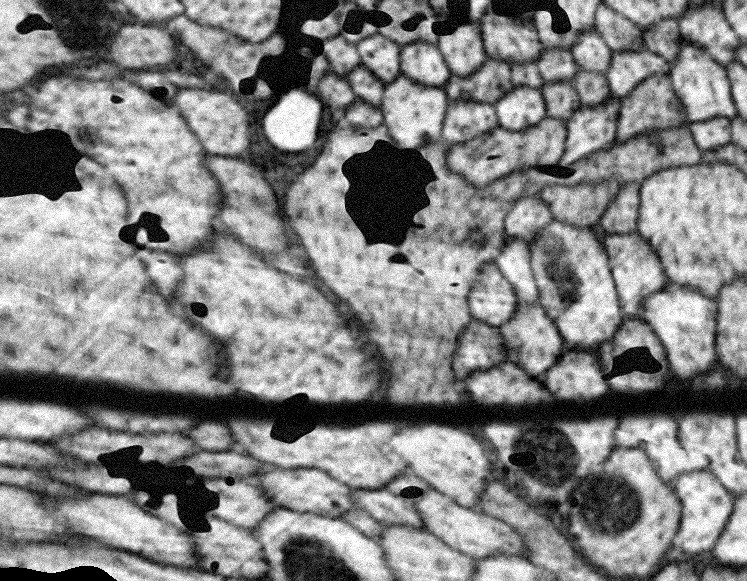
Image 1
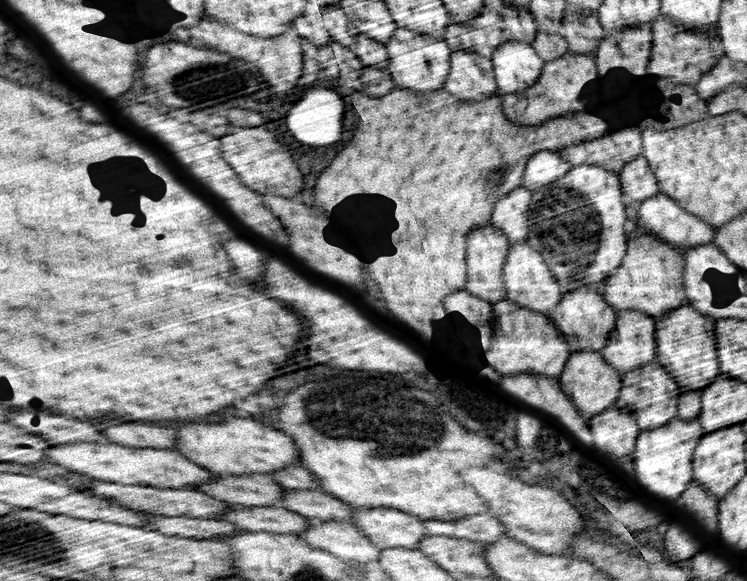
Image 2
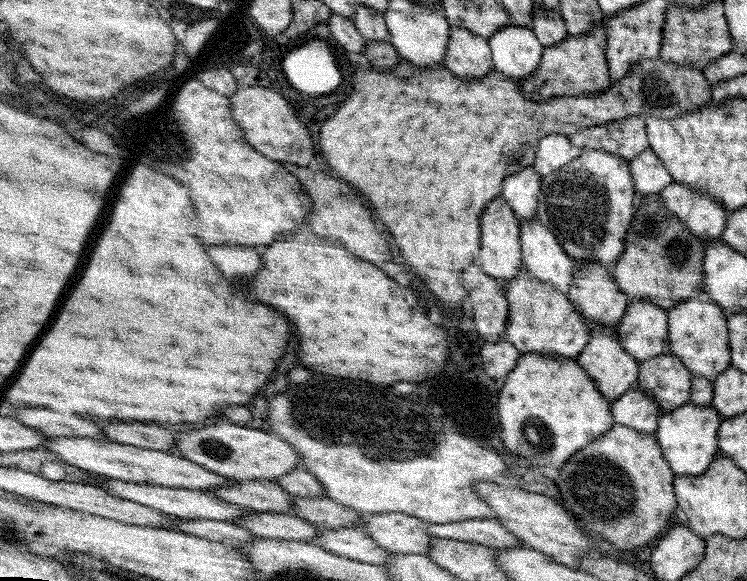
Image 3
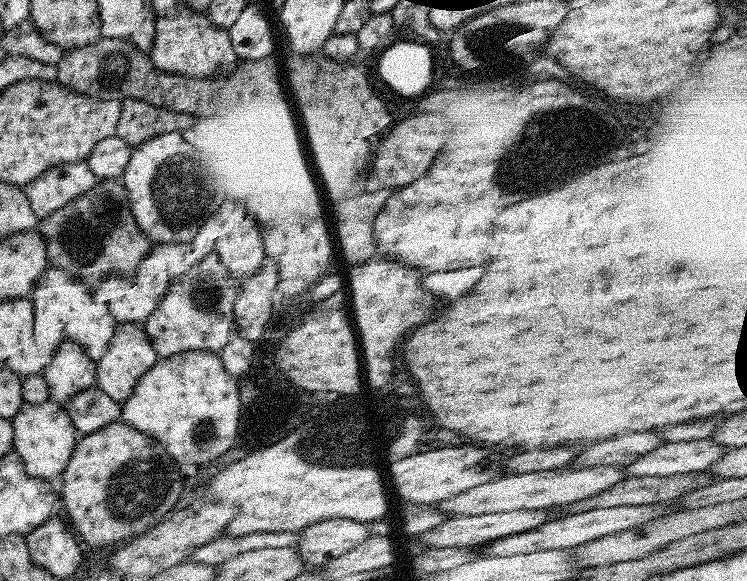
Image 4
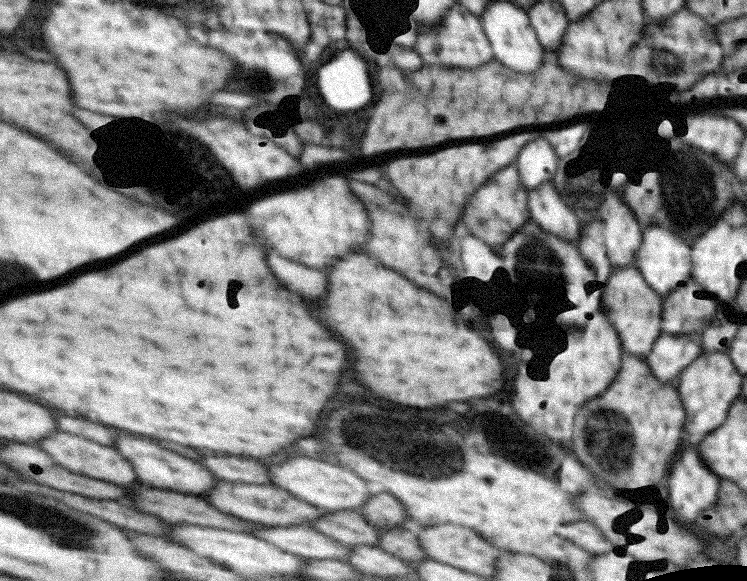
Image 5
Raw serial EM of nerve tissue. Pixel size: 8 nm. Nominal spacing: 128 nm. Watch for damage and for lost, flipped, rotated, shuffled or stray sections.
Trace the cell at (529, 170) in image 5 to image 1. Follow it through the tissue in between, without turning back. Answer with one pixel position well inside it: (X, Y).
(516, 262)

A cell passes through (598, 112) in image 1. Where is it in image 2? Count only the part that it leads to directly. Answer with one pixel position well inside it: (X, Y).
(623, 59)

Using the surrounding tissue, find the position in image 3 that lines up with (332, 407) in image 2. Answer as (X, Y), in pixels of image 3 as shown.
(308, 410)

